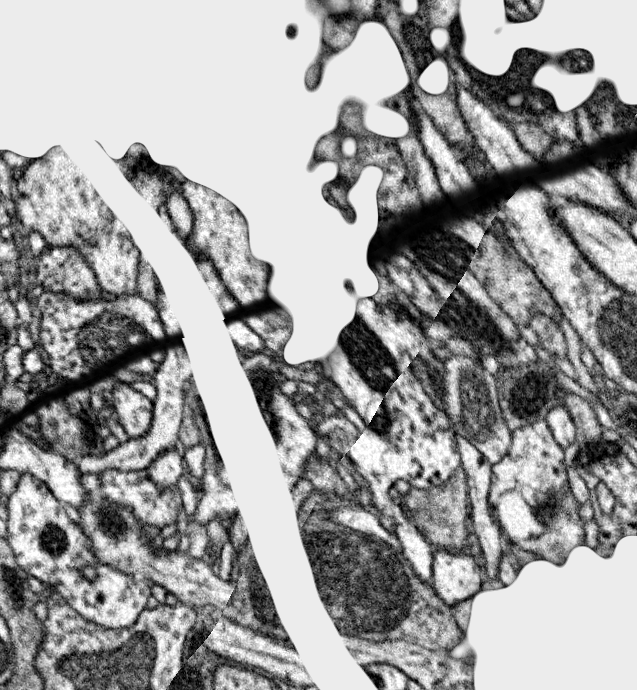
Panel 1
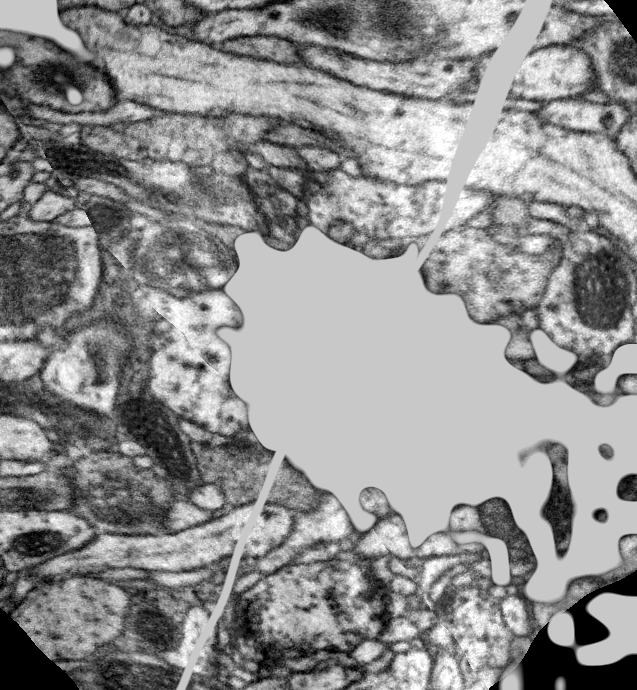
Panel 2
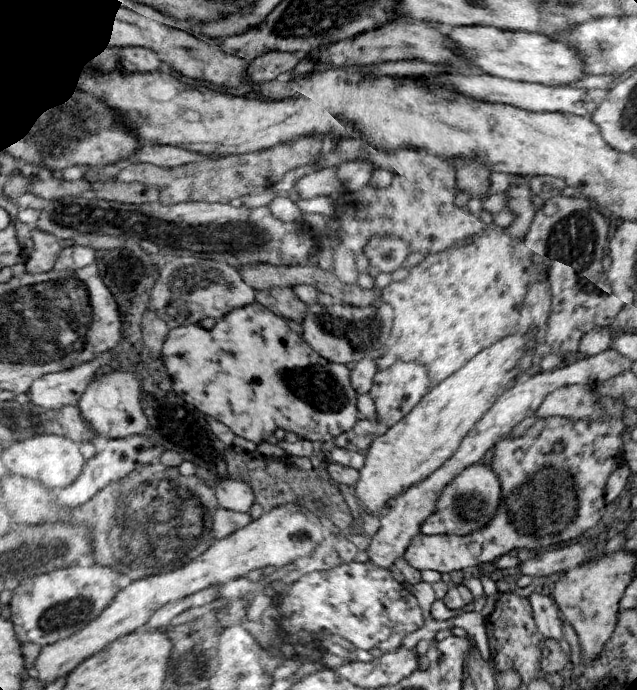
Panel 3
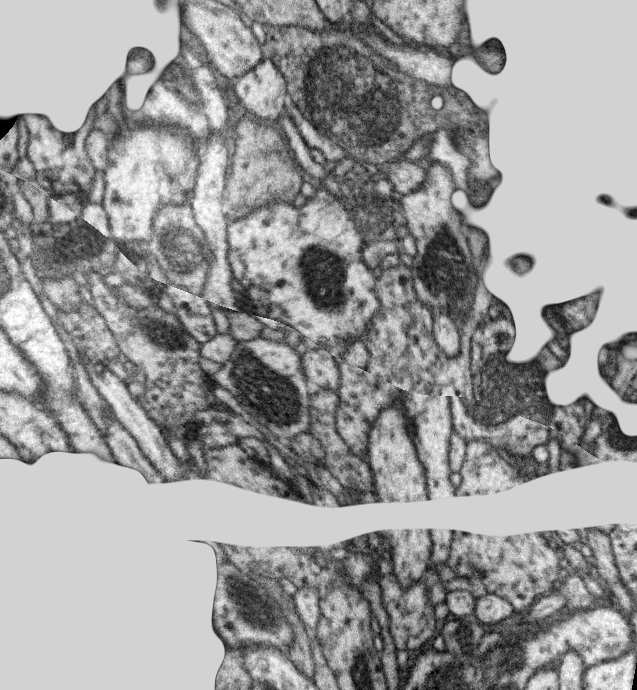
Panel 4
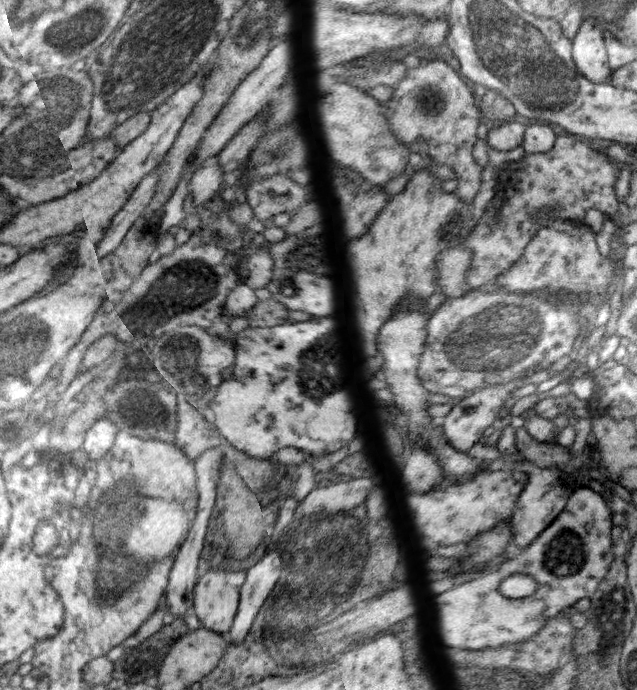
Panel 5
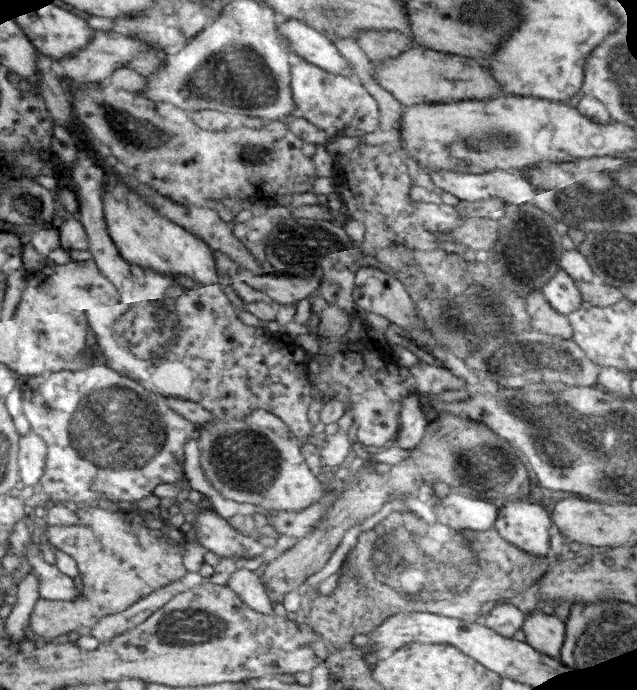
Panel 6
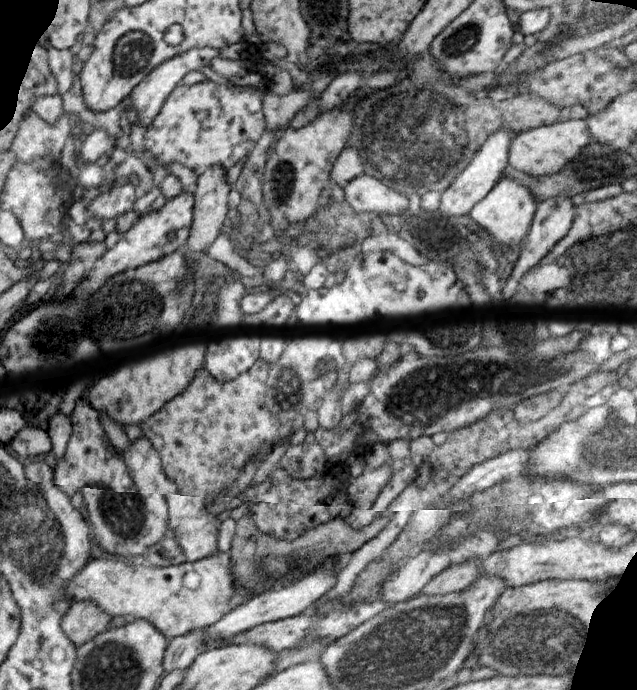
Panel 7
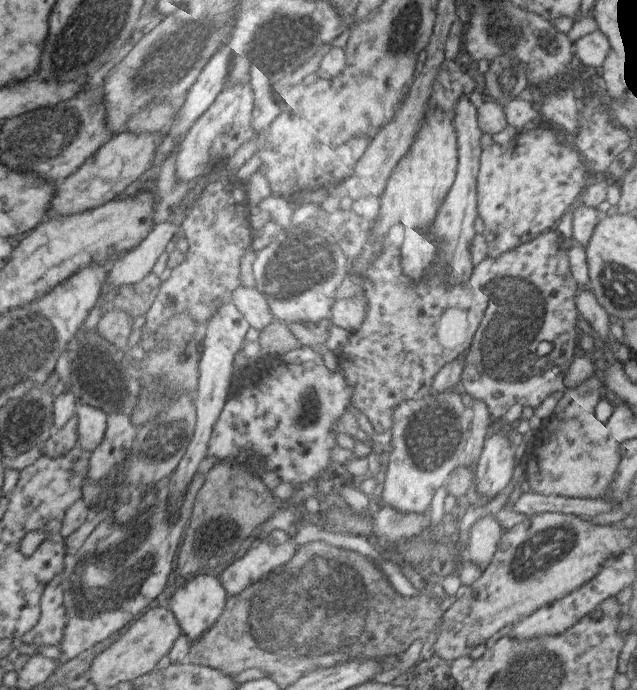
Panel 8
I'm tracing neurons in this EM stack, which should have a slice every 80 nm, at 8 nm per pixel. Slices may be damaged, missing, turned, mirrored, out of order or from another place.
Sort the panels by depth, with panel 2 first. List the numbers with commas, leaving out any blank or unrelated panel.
2, 3, 7, 5, 1, 4, 8, 6

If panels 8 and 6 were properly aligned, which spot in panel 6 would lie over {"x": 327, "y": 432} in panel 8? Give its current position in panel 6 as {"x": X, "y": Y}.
{"x": 344, "y": 417}

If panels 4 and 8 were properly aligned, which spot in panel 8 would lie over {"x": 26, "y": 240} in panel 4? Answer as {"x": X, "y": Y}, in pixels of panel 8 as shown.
{"x": 68, "y": 386}

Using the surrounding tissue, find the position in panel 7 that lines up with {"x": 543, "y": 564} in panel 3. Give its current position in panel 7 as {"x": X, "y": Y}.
{"x": 32, "y": 283}

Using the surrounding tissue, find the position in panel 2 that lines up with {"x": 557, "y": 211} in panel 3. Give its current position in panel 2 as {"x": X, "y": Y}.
{"x": 588, "y": 251}

